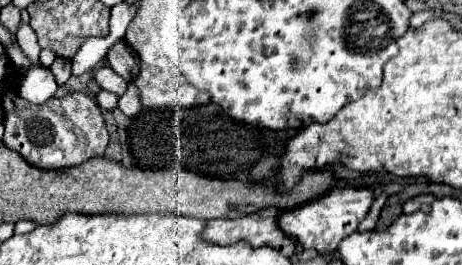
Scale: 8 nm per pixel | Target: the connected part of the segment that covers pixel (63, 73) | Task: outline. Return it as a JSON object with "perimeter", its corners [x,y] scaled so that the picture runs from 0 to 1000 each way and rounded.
{"perimeter":[[[123,215],[119,234],[110,245],[110,272],[119,279],[123,294],[123,317],[141,317],[154,287],[154,226],[145,219]]]}

